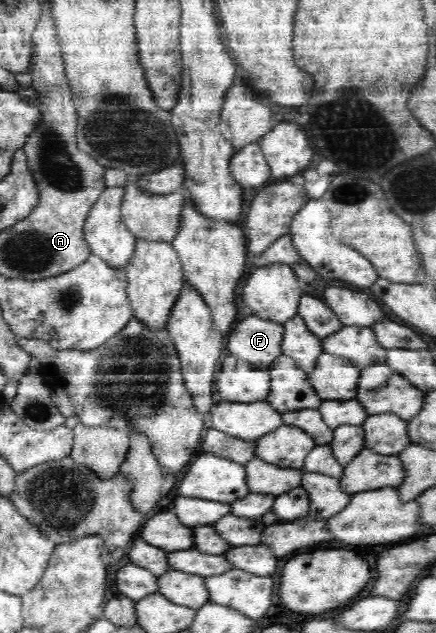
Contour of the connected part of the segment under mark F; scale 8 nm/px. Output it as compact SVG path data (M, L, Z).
M251 314L237 323L225 338L229 340L227 351L236 358L269 368L281 357L285 334L283 324Z

